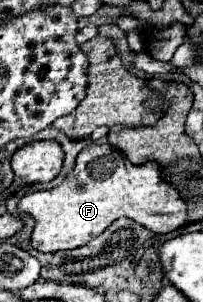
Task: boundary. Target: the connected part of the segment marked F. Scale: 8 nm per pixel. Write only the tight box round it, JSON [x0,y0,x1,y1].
[18,143,186,253]

